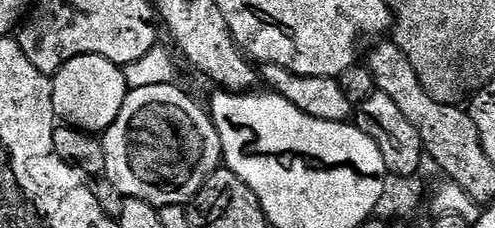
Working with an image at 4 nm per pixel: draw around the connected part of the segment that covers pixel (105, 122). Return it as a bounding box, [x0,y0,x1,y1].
[51,54,129,132]

